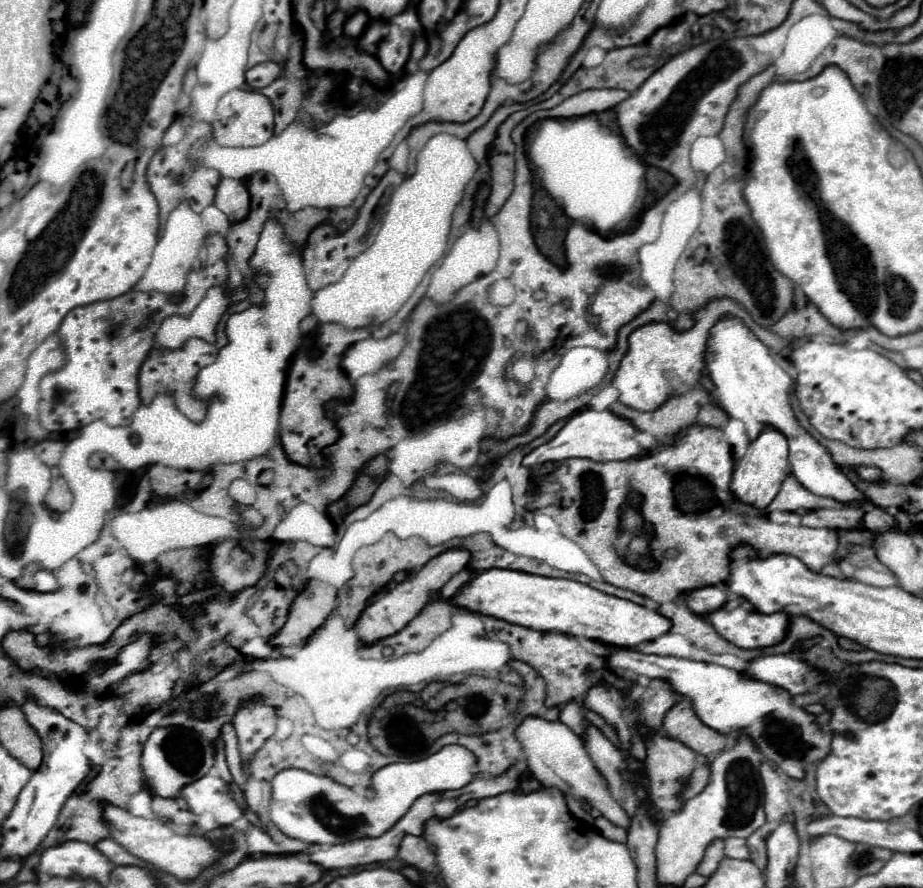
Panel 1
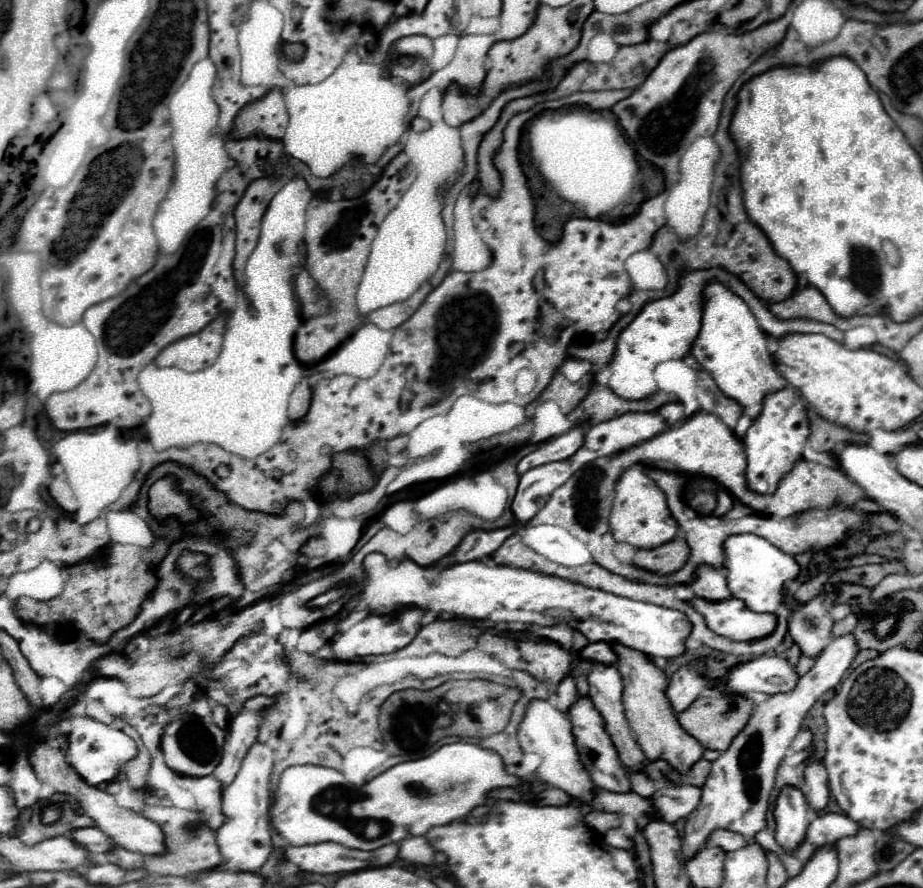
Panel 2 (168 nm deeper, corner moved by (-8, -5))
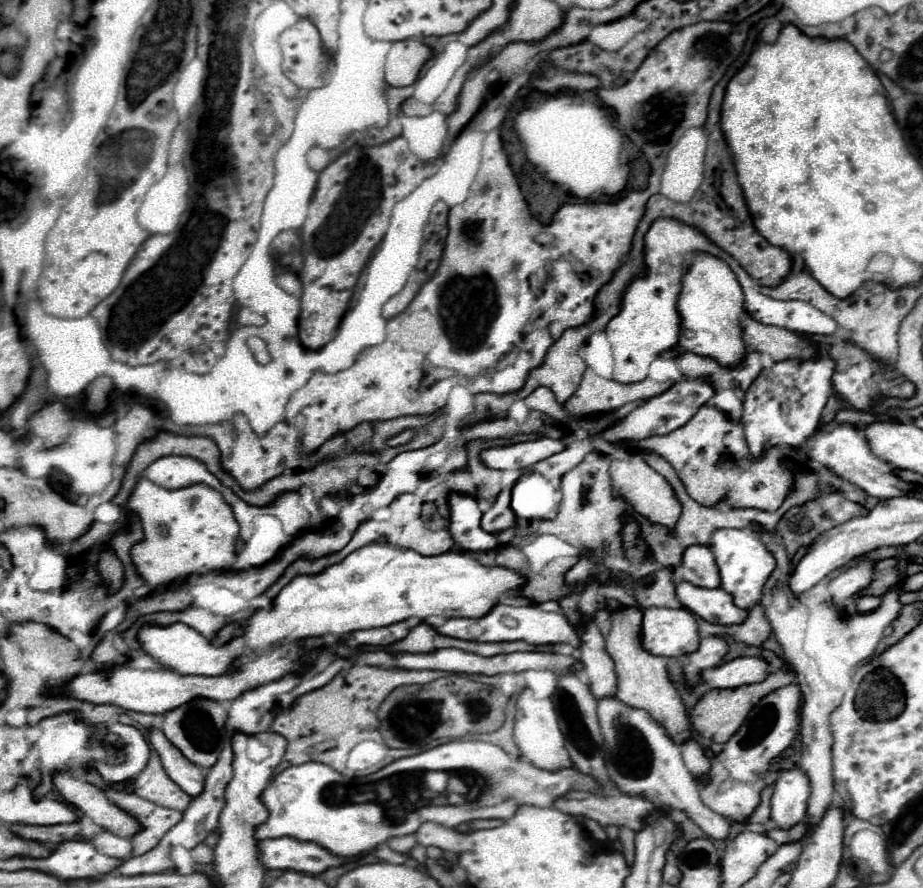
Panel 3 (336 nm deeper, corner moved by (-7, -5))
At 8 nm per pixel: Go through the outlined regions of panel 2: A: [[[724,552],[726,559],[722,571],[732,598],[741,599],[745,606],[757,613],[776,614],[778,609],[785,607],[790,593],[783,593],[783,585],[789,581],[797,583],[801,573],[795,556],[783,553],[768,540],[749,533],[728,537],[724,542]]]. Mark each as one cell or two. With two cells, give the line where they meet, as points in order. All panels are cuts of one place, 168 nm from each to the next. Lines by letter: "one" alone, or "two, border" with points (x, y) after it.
A: one

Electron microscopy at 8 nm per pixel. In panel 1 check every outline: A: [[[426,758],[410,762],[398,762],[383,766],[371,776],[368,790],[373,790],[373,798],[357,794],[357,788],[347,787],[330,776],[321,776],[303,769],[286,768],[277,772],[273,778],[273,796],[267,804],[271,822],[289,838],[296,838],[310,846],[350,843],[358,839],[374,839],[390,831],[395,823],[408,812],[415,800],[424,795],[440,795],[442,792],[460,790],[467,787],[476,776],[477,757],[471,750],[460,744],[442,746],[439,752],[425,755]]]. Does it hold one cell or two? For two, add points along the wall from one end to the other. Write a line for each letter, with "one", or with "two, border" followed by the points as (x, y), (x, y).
A: one

